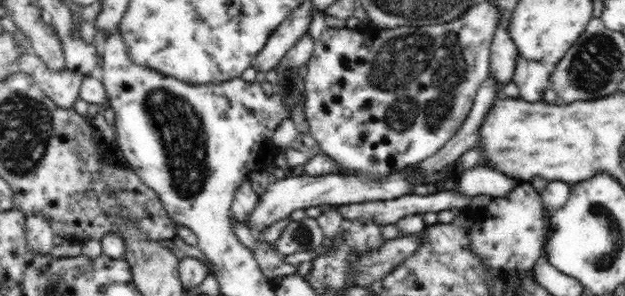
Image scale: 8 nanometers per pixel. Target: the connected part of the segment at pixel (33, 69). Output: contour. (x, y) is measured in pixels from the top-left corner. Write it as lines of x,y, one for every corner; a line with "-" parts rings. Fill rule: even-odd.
34,53
23,54
17,59
17,71
26,73
51,98
60,109
73,109
79,97
81,74
71,70
53,71

